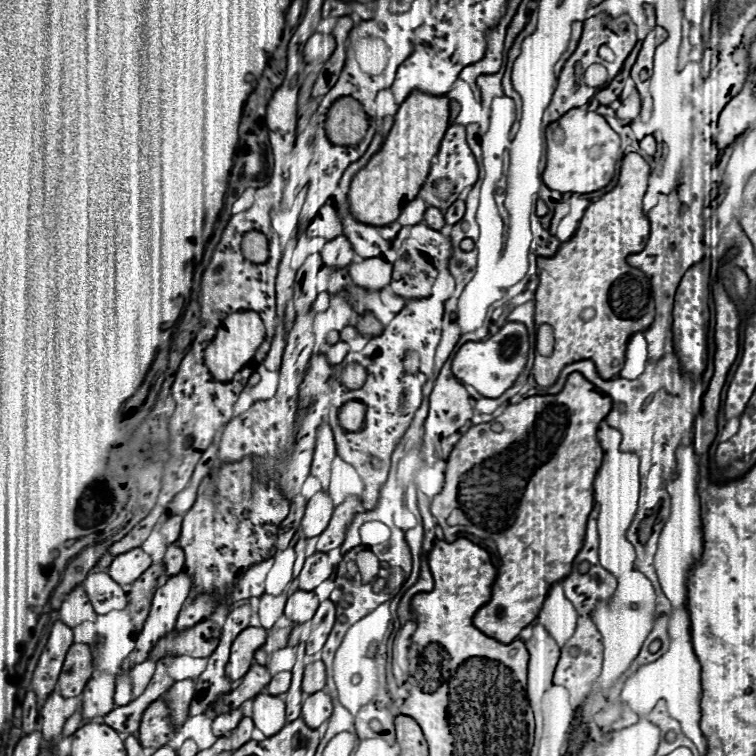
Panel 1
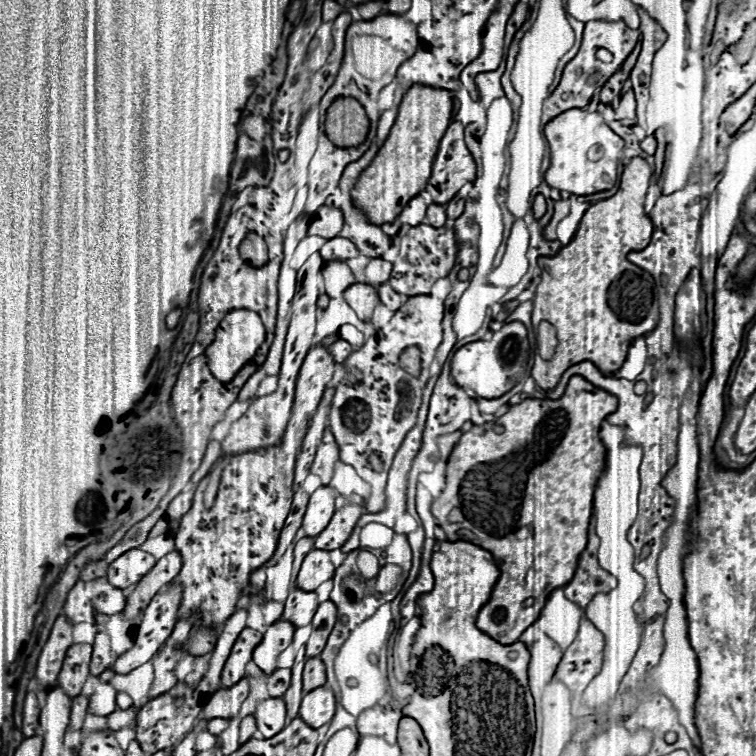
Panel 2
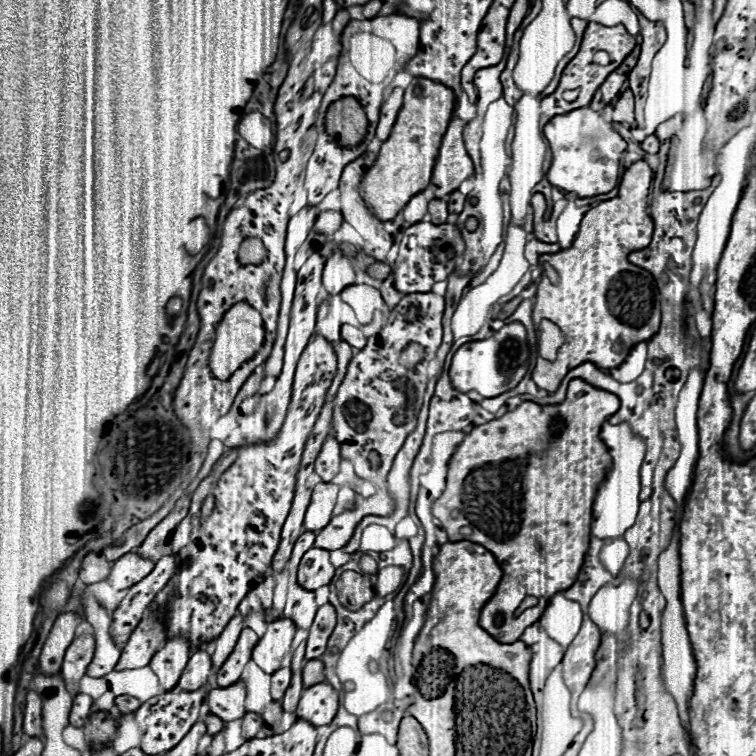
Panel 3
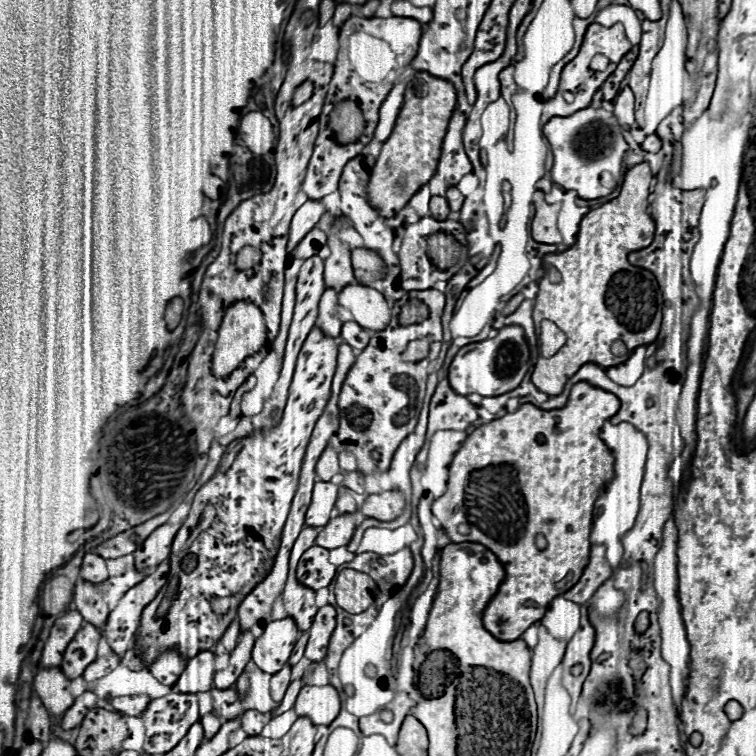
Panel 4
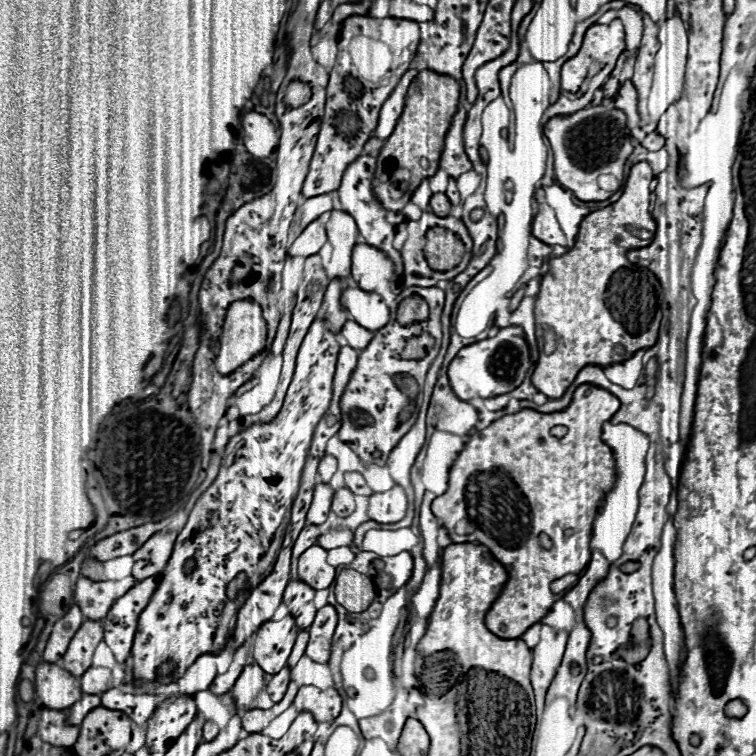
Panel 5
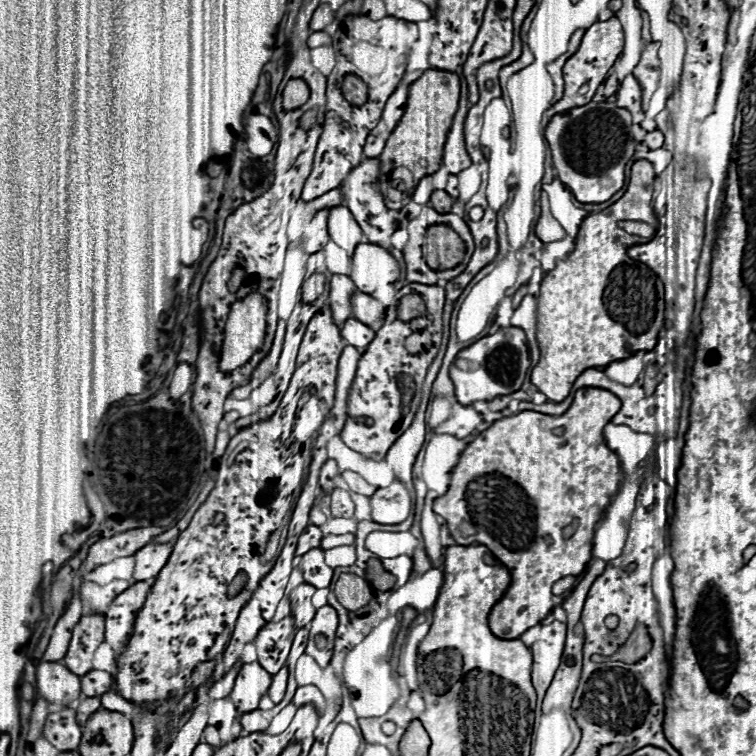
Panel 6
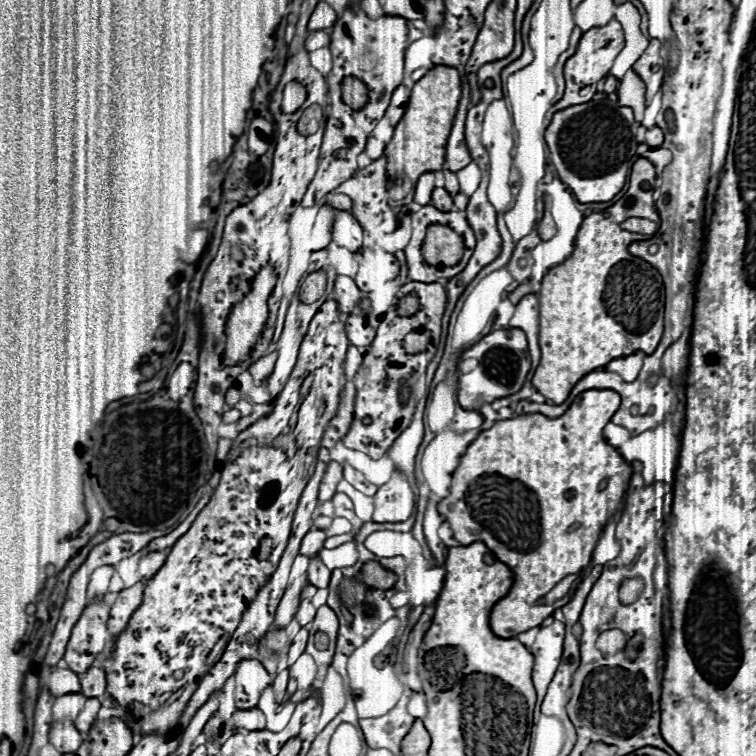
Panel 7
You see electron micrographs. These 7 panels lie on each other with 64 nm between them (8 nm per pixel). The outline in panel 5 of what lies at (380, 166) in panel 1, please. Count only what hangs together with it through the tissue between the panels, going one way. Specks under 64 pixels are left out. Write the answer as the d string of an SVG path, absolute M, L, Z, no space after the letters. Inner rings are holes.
M422 70L412 80L412 84L408 88L408 94L406 94L404 112L398 118L398 124L396 124L392 136L386 138L386 142L384 142L380 154L378 154L372 192L376 196L376 200L384 206L384 210L392 210L392 212L402 210L408 204L408 200L412 198L412 192L420 186L420 182L436 174L440 154L442 154L442 148L444 148L444 136L450 128L450 120L452 120L452 116L456 112L456 106L458 106L458 94L460 94L458 82L452 80L450 76L440 76L436 72ZM398 170L408 172L408 182L404 182L402 196L392 198L390 190L396 184L394 174Z

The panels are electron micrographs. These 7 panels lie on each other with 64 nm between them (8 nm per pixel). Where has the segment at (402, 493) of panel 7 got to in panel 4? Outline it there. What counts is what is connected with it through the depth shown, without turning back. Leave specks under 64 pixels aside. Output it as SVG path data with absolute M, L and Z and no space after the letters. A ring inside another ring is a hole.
M392 490L392 492L380 492L380 494L372 494L364 500L360 512L368 518L376 518L376 520L394 520L396 516L400 516L404 508L404 498L400 492Z

